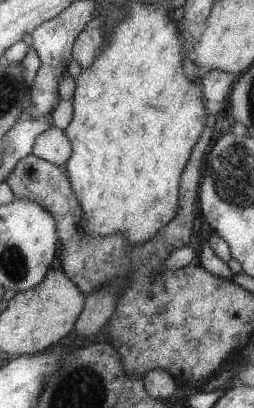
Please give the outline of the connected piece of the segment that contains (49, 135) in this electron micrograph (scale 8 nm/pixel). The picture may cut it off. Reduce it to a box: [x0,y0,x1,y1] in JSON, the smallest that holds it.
[31,126,72,166]

